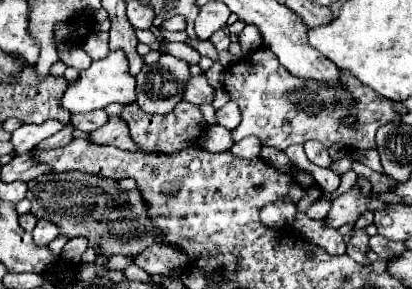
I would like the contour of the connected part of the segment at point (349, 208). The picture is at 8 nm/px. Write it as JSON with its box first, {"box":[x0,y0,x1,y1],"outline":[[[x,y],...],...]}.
{"box":[324,184,386,228],"outline":[[[356,184],[350,192],[332,200],[332,208],[330,208],[328,216],[324,218],[324,224],[328,228],[340,228],[344,224],[354,224],[364,210],[378,210],[384,204],[386,202],[378,200],[376,196],[370,196],[370,200],[368,200]]]}

